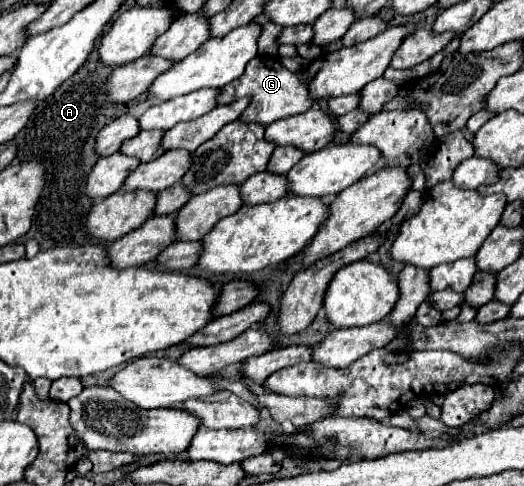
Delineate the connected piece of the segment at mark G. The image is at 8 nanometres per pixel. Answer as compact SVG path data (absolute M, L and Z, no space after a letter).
M260 55L254 57L246 65L246 71L242 73L242 77L238 77L236 81L222 87L218 105L232 103L232 101L236 101L244 95L250 95L252 103L240 115L240 121L246 121L246 123L254 121L254 123L260 123L260 125L270 125L278 119L304 113L316 103L316 99L312 99L312 95L308 93L308 83L304 81L304 73L300 73L300 71L292 73L276 57L260 57Z

